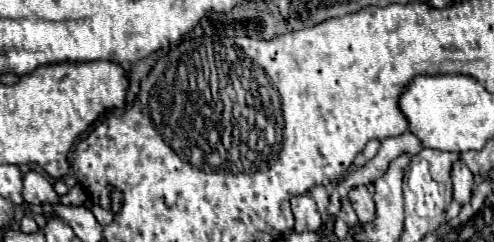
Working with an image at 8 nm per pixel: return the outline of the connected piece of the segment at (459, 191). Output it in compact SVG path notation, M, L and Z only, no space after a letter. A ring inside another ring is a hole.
M456 161L452 165L452 185L454 185L454 201L460 205L468 203L472 193L472 173L464 165L464 161Z

